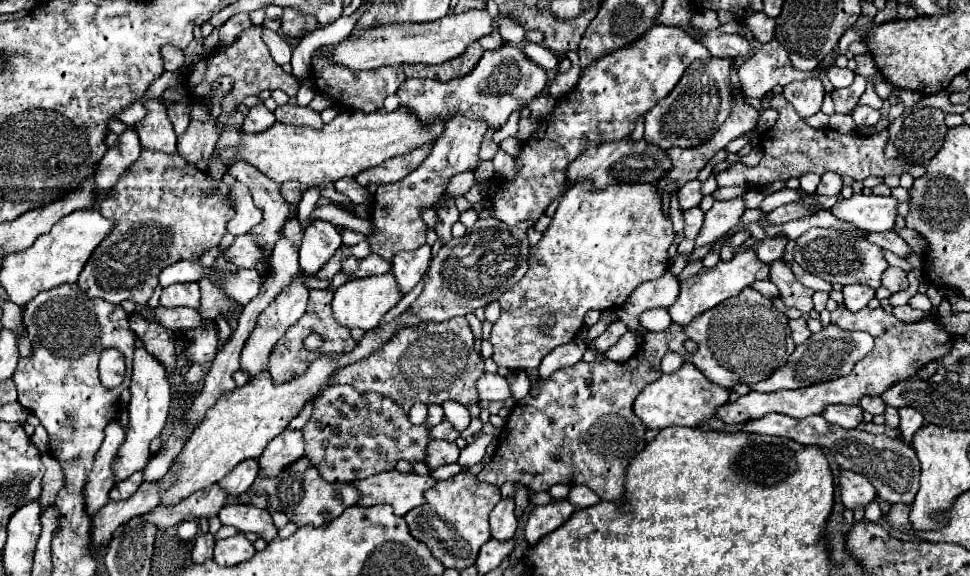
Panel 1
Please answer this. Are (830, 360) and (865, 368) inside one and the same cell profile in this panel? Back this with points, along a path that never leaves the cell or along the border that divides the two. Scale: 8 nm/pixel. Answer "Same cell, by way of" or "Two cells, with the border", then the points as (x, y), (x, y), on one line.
Two cells, with the border (785, 390), (801, 389), (848, 375), (848, 373), (852, 372), (853, 366), (873, 349), (874, 340), (867, 331), (846, 331), (830, 323)

